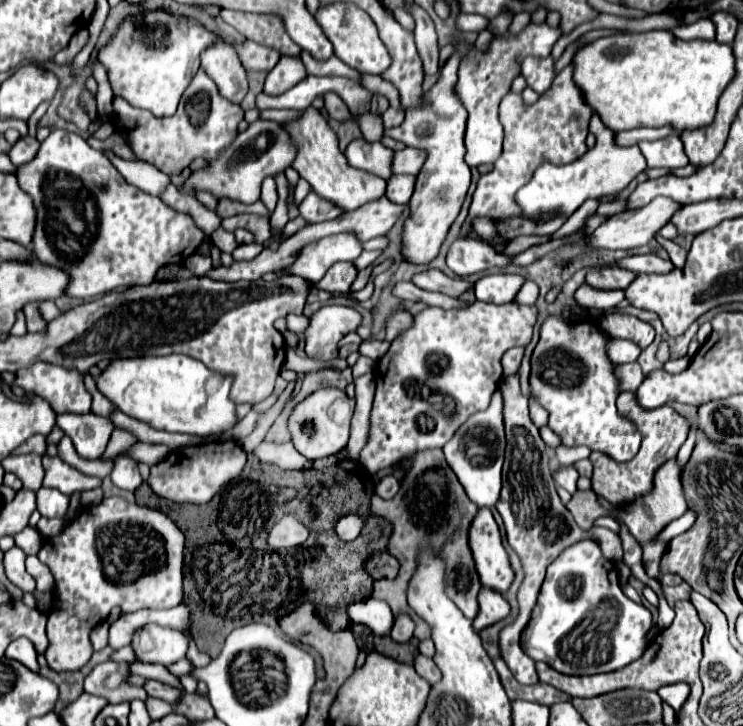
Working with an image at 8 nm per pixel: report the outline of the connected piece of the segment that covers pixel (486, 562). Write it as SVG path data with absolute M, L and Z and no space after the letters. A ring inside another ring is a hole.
M480 507L474 521L468 527L468 545L484 587L504 593L514 579L508 553L502 547L500 529L488 507Z

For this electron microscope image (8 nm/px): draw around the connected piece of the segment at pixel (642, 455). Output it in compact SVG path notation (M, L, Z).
M632 391L620 393L616 399L616 405L620 407L620 413L624 413L626 417L630 417L636 423L638 431L644 437L638 455L626 463L616 463L604 453L592 453L588 459L592 461L592 479L590 479L592 491L610 503L622 505L622 503L628 503L634 497L640 497L642 493L648 493L652 489L654 471L664 463L664 459L676 457L680 445L686 441L690 423L682 415L678 415L670 405L664 405L664 407L658 407L652 411L642 409Z

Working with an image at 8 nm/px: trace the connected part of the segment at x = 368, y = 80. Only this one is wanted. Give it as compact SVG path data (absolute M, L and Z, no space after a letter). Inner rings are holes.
M360 75L360 85L366 87L368 91L372 91L372 93L386 95L392 107L402 109L400 103L398 103L398 93L396 93L396 89L394 89L388 81L384 81L382 77L378 77L378 75Z

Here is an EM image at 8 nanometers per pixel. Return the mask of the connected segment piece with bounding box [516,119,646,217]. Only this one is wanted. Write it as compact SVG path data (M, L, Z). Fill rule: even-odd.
M598 119L598 131L592 125L592 133L596 135L596 145L592 147L592 159L576 159L574 163L566 165L542 163L536 169L532 181L516 193L516 201L526 217L536 217L548 211L558 211L558 215L572 215L590 197L618 195L638 173L646 169L646 161L638 145L632 147L616 145L614 131L610 131L600 119Z

